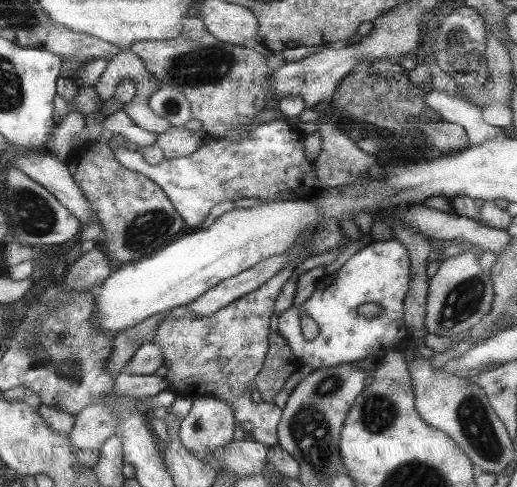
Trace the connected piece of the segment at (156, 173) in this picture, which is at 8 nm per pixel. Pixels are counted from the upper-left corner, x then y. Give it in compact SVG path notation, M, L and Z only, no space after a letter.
M278 118L275 120L270 120L267 123L264 122L258 127L254 127L252 131L248 131L248 133L244 133L240 139L236 139L236 141L230 141L230 140L224 140L224 139L211 139L208 138L207 142L204 143L203 146L200 146L194 153L191 153L190 155L187 155L186 157L176 157L174 159L163 159L158 165L150 165L149 163L146 163L146 160L143 158L143 155L138 151L132 151L124 146L119 147L112 147L113 152L115 153L115 158L120 162L120 165L122 167L125 167L126 169L129 169L130 171L134 171L136 173L140 173L142 175L145 175L148 179L152 180L164 193L168 196L168 199L171 201L171 204L174 206L174 209L180 214L180 217L184 220L184 223L188 225L188 227L196 227L197 230L198 225L202 223L206 216L210 213L210 210L217 206L218 204L221 204L222 202L235 202L239 199L266 199L269 201L274 202L281 202L281 201L294 201L298 199L305 199L310 198L316 190L320 189L322 187L320 180L315 176L315 171L313 168L313 162L312 160L309 160L305 156L304 146L303 146L303 135L295 129L292 122L283 119Z

